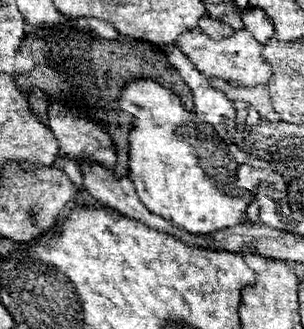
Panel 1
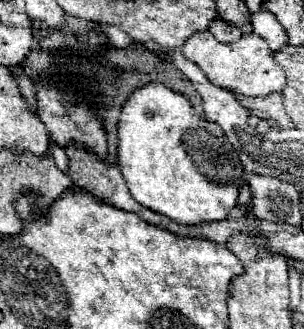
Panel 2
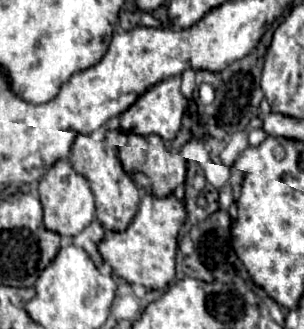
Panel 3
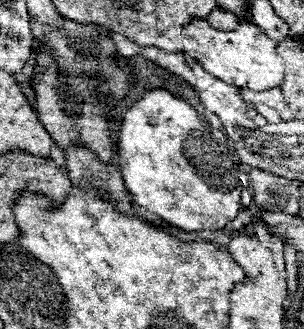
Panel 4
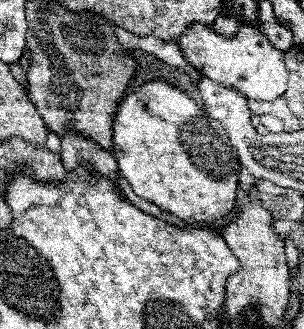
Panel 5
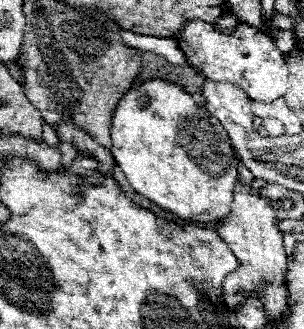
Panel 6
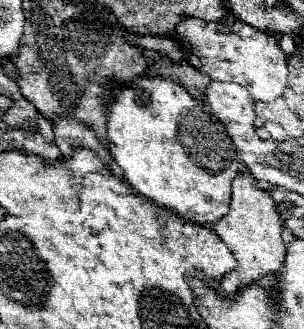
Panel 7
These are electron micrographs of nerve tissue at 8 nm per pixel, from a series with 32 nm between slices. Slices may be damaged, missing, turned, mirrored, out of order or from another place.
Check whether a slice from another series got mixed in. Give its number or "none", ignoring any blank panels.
3

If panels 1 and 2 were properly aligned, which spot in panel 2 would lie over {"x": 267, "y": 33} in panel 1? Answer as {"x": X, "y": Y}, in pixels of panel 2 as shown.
{"x": 277, "y": 39}

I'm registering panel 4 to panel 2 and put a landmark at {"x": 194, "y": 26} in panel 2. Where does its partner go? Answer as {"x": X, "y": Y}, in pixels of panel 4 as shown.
{"x": 191, "y": 18}

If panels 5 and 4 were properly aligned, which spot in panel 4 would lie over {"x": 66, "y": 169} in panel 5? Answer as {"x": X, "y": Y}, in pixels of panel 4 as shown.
{"x": 69, "y": 177}

